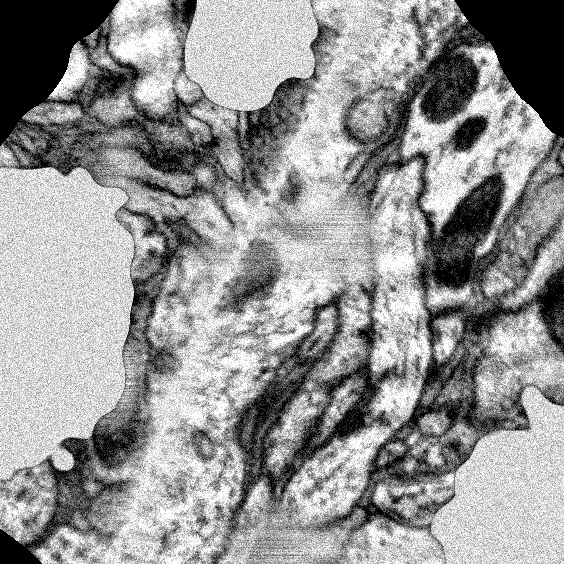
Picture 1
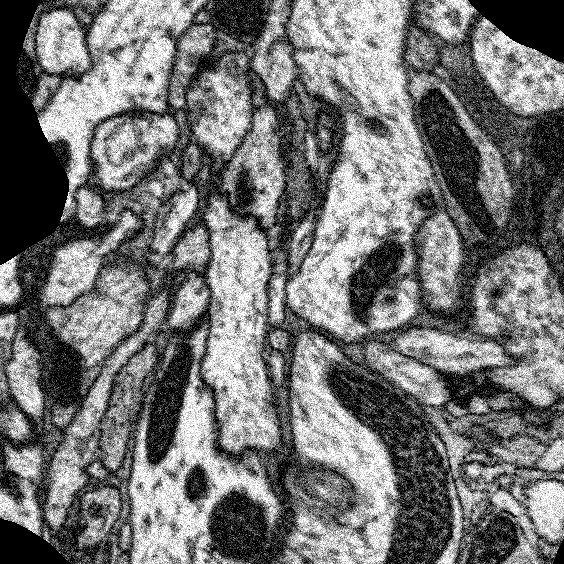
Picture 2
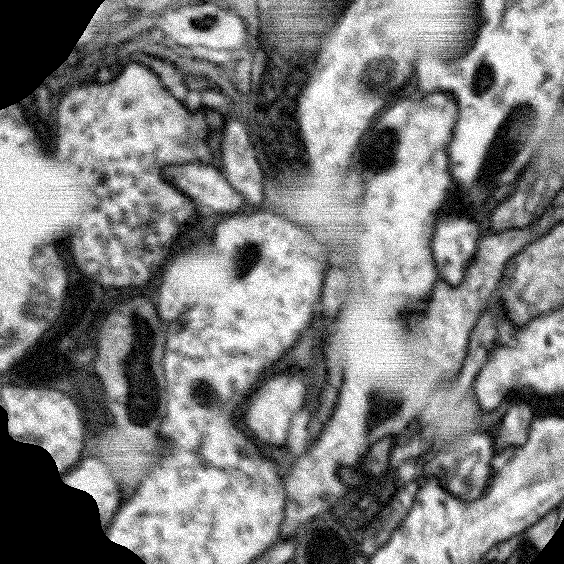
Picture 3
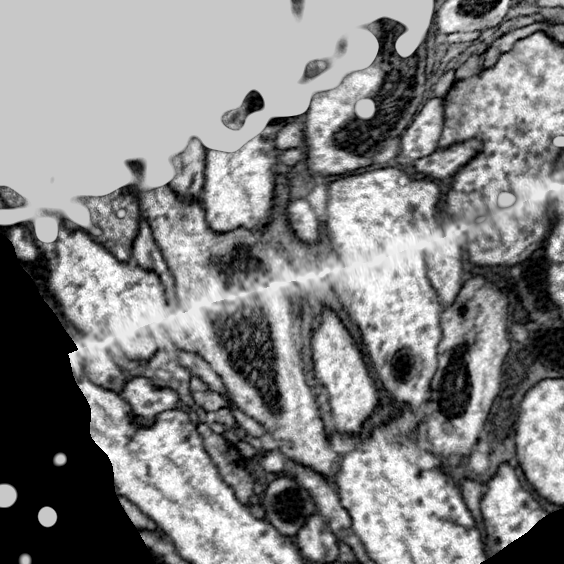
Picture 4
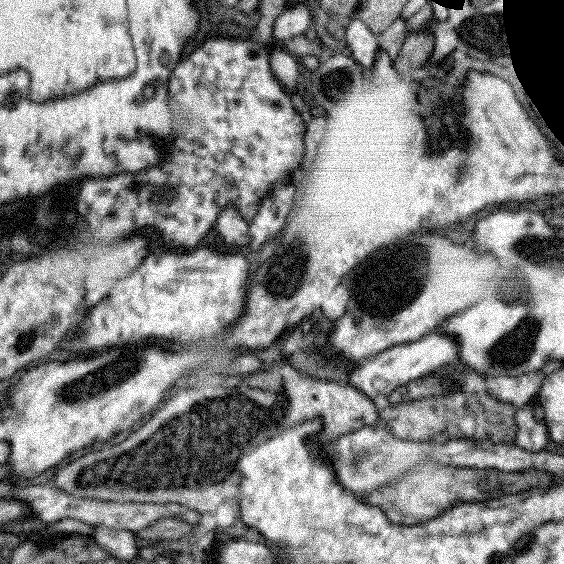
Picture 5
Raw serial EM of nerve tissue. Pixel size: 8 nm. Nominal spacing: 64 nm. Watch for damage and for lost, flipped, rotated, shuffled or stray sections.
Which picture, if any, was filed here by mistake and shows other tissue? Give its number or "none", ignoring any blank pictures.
none

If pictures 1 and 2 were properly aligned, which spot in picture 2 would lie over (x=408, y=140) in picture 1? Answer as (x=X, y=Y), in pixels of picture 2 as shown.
(x=257, y=462)

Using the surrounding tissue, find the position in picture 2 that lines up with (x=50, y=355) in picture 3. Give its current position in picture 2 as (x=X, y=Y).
(x=546, y=154)

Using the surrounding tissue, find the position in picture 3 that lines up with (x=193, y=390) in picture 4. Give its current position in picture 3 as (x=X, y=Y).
(x=432, y=444)

